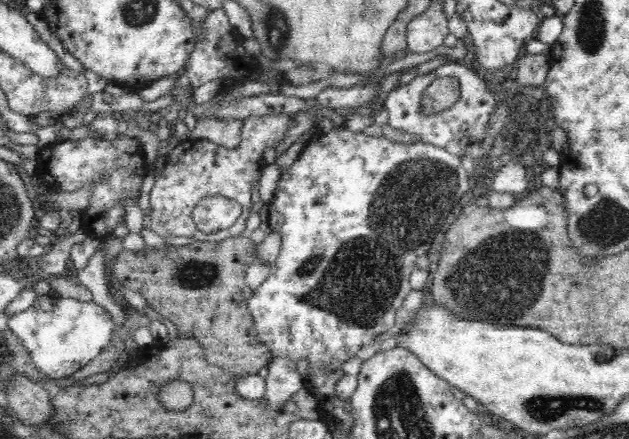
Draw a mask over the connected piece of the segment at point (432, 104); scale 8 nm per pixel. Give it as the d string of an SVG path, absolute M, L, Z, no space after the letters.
M455 77L433 80L421 96L421 111L428 115L451 108L459 100L459 87Z

